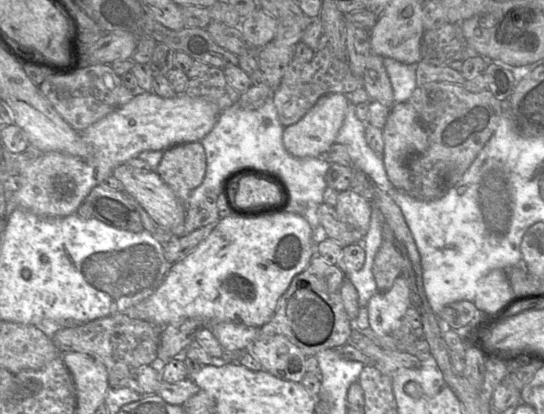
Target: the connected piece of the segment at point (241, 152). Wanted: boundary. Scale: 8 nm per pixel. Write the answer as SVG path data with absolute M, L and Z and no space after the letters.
M272 97L258 109L243 110L237 104L220 113L212 130L200 141L206 154L206 173L204 180L191 192L188 201L201 201L207 193L220 191L220 186L235 171L256 167L279 174L290 191L288 211L303 217L311 227L319 225L318 208L323 203L324 190L327 187L325 175L331 163L321 157L299 158L291 155L283 145L284 126L280 123Z

